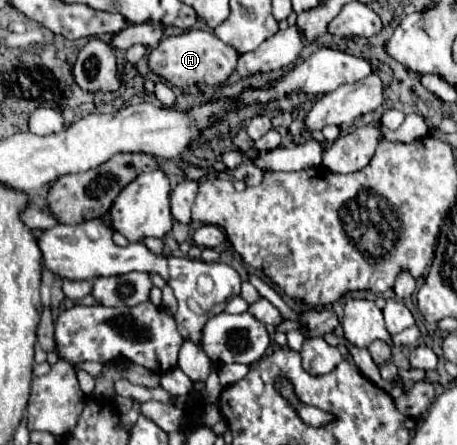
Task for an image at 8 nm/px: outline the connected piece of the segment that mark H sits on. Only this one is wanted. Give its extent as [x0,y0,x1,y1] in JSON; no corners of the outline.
[148,29,238,87]

